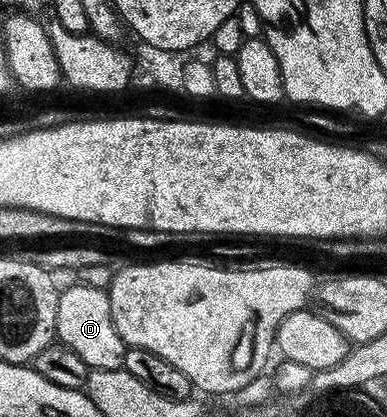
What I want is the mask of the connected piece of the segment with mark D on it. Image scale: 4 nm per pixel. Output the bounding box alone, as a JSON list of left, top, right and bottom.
[55,283,128,370]

